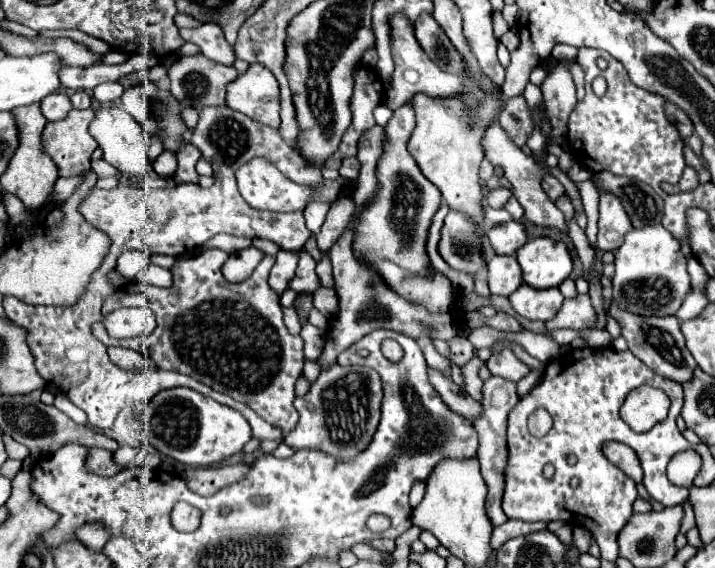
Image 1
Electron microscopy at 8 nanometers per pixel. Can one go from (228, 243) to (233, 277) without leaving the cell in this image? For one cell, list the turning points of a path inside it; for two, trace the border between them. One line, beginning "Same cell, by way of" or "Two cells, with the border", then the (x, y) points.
Two cells, with the border (229, 255), (231, 255), (232, 253), (237, 253), (238, 251), (242, 251), (242, 249), (247, 249), (248, 247), (252, 246)

